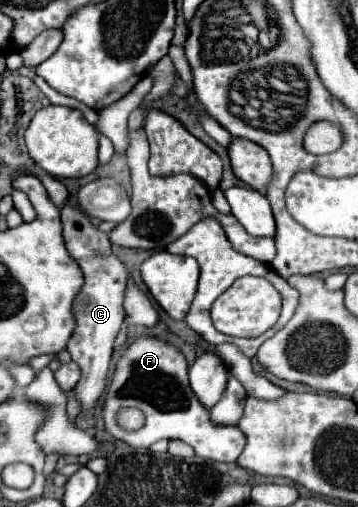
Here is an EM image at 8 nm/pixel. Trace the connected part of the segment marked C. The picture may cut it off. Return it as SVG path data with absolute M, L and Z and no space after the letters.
M74 205L62 207L62 227L64 227L64 241L70 257L78 263L78 267L84 273L84 285L74 297L72 303L72 315L76 321L74 333L68 341L68 351L72 355L72 361L78 363L82 371L82 379L76 385L76 397L82 403L82 411L88 411L94 407L98 397L102 395L106 387L106 375L112 359L112 347L116 341L116 335L124 323L126 311L124 311L124 291L128 283L128 271L124 265L114 257L108 235L98 231L90 219Z

